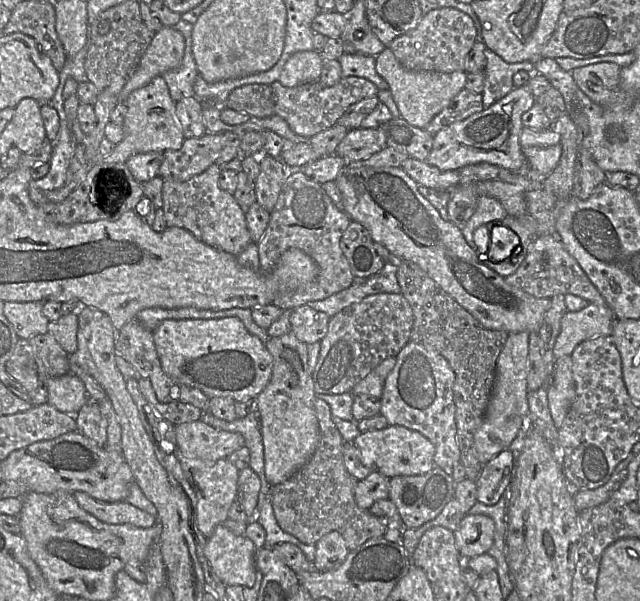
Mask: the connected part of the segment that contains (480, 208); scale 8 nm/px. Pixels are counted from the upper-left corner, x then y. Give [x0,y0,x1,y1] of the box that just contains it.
[461,196,508,252]

